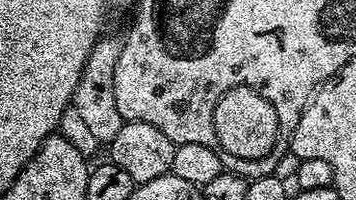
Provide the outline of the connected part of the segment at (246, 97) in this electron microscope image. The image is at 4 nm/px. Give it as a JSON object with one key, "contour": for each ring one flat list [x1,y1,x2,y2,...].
{"contour":[[247,89,231,91,219,105,215,121,217,121,217,137,211,141,211,150,219,161,233,161,235,169,239,163,247,165,261,165,267,159,273,159,279,147,289,147,289,138,279,131,279,123,275,119,275,111,268,105,271,101,255,99,255,93]]}

